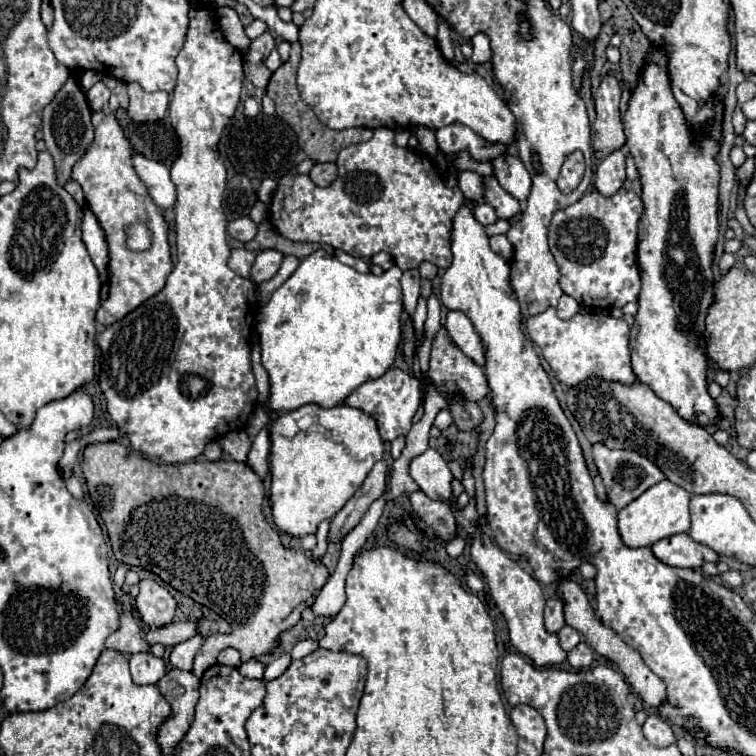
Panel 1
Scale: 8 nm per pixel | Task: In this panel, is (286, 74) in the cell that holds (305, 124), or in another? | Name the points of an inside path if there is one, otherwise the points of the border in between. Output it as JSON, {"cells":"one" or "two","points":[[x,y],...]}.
{"cells":"one","points":[[285,103]]}

